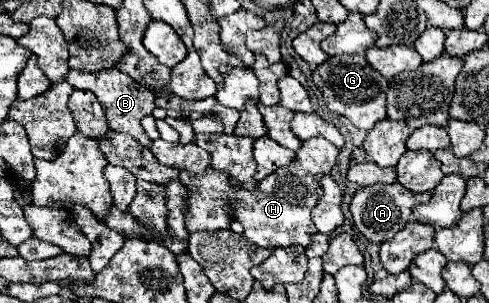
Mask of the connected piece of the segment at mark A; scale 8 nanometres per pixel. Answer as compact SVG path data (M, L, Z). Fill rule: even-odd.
M391 183L391 185L369 185L363 187L355 193L353 201L351 201L351 213L353 213L353 221L355 227L373 243L381 243L391 239L407 221L413 205L417 203L427 203L431 199L431 193L413 193L407 191L401 183Z

